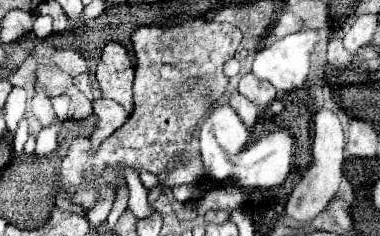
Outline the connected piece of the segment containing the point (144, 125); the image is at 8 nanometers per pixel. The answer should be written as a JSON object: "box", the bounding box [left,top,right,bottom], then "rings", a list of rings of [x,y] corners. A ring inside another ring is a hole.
{"box":[61,19,242,209],"rings":[[[205,19],[185,21],[183,25],[161,29],[161,27],[139,27],[133,33],[133,47],[137,55],[135,67],[135,111],[123,127],[119,127],[109,139],[105,139],[95,155],[89,153],[91,143],[79,137],[71,143],[67,157],[61,167],[61,189],[71,193],[75,203],[89,209],[95,203],[95,191],[81,193],[79,185],[85,177],[85,169],[93,169],[101,183],[117,185],[123,177],[123,163],[133,169],[145,169],[159,175],[167,165],[187,149],[195,125],[213,101],[225,95],[229,79],[223,75],[223,65],[233,59],[242,33],[229,23],[213,23]],[[191,77],[201,77],[201,85],[193,91],[185,85]],[[109,165],[107,171],[103,167]]]}

